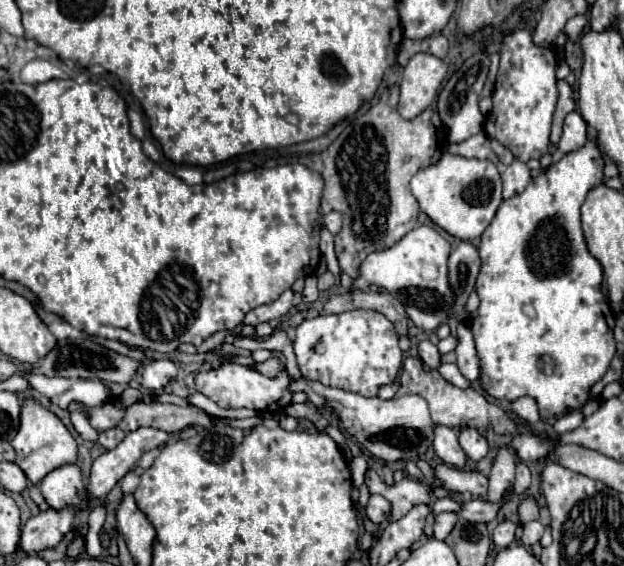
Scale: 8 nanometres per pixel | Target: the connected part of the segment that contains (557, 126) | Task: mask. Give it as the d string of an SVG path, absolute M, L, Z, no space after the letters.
M558 81L558 91L560 91L560 97L558 97L558 105L556 105L556 111L554 111L554 121L552 121L552 135L550 135L550 141L556 145L560 135L562 135L562 123L564 123L564 117L576 109L576 101L574 101L574 93L570 89L570 85L566 81Z

